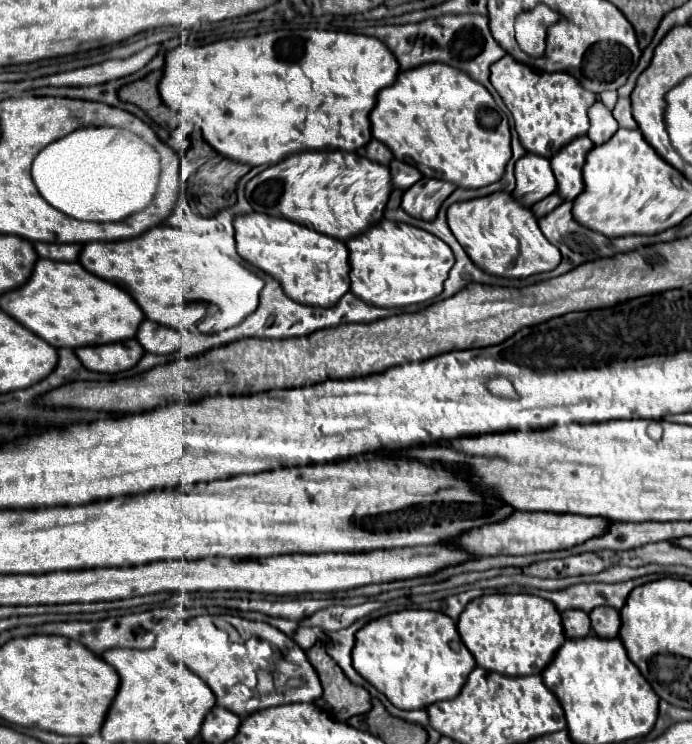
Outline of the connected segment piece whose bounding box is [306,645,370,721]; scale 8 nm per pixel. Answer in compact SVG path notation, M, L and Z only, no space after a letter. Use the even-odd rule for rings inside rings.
M316 645L312 649L306 651L308 661L312 663L312 667L316 669L322 687L324 687L324 695L322 699L326 701L326 709L336 715L334 719L338 721L348 721L352 715L360 715L366 713L370 709L370 695L368 691L362 687L362 699L358 699L358 687L354 687L342 673L342 669L326 655L326 651Z

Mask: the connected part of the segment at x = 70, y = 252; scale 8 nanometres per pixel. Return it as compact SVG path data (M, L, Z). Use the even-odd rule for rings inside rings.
M34 243L38 257L52 261L78 261L82 245L62 245L62 243Z

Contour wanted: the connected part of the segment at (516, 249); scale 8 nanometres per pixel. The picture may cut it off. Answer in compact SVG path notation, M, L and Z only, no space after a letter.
M504 191L450 205L448 225L472 263L490 275L526 279L536 273L552 271L560 263L558 247L542 235L534 213Z

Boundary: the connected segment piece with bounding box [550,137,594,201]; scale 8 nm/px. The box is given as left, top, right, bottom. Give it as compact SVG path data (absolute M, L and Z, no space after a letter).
M578 137L572 143L564 145L552 159L552 171L558 181L558 195L564 201L574 201L582 189L582 165L586 161L586 153L592 149L592 141L588 137Z

